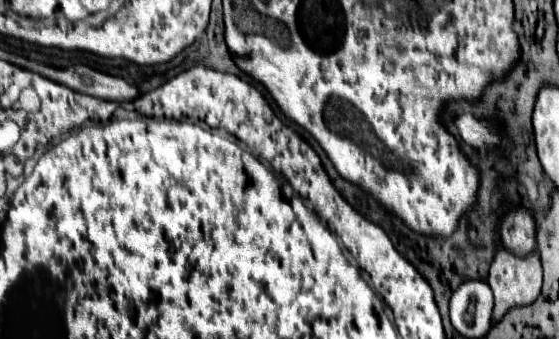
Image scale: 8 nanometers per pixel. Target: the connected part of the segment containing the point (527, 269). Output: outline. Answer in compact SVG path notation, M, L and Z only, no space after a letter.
M500 247L494 255L490 275L488 275L486 281L488 281L490 289L494 291L494 311L492 311L492 315L494 315L494 323L498 323L510 307L528 305L538 297L540 287L542 287L540 257L538 257L538 253L532 253L526 259L518 259L516 255L510 255L506 249Z

